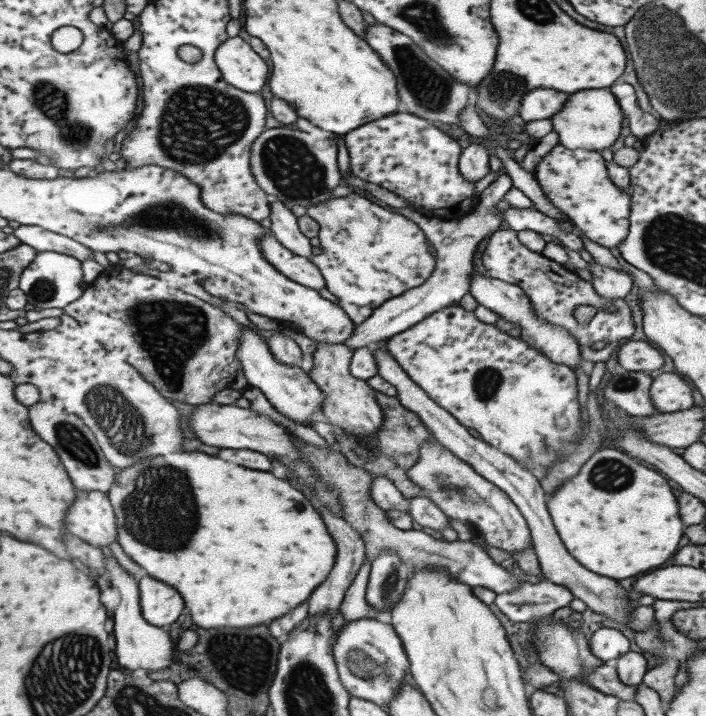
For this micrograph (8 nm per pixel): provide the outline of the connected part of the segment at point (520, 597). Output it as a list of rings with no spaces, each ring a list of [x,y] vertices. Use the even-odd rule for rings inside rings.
[[[541,580],[535,584],[521,582],[515,590],[497,594],[493,604],[497,606],[497,610],[499,610],[503,616],[507,616],[507,618],[513,622],[532,622],[532,620],[537,619],[537,617],[551,615],[552,612],[555,612],[558,608],[567,607],[567,604],[569,604],[573,598],[573,593],[563,587],[563,585]]]

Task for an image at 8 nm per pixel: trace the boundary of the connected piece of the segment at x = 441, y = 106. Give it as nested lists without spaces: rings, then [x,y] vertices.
[[[365,23],[365,42],[379,55],[379,59],[393,71],[399,95],[398,112],[411,113],[419,118],[445,124],[459,124],[459,111],[467,105],[469,86],[455,82],[443,68],[431,60],[408,36],[379,24]]]

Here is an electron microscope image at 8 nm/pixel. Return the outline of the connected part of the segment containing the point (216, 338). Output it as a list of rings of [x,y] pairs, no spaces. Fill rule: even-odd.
[[[109,269],[87,284],[81,296],[65,305],[62,312],[99,341],[103,349],[121,356],[170,402],[177,400],[197,406],[210,402],[219,390],[242,392],[249,388],[235,356],[240,326],[213,304],[171,286],[166,276],[153,277],[133,269]]]

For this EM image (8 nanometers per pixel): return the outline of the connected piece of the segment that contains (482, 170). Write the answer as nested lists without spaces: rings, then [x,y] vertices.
[[[489,141],[469,143],[460,151],[457,169],[466,180],[477,182],[490,172],[489,149],[485,148],[485,144],[489,145]]]

